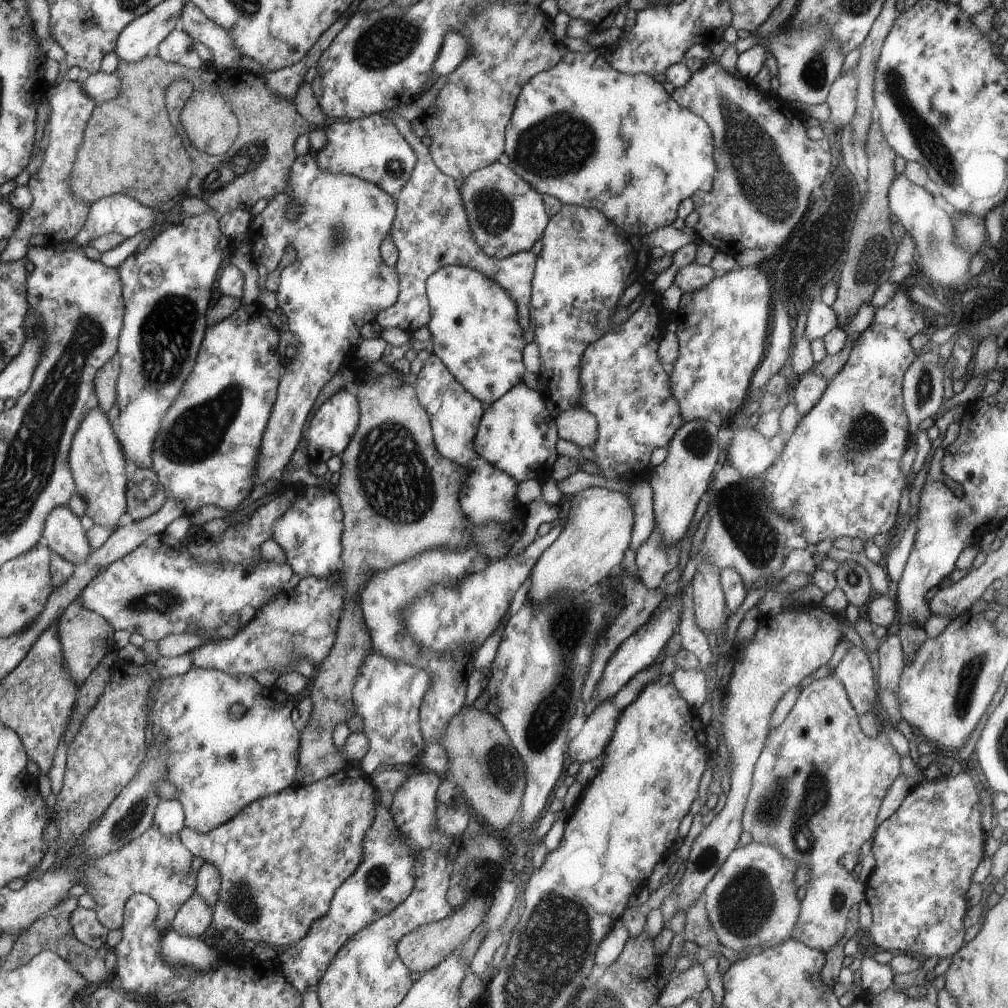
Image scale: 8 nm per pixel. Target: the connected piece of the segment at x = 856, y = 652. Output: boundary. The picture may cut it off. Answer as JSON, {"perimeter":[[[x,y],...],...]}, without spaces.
{"perimeter":[[[850,645],[848,654],[833,670],[832,676],[844,685],[852,706],[863,715],[872,710],[879,689],[868,655],[861,648]]]}

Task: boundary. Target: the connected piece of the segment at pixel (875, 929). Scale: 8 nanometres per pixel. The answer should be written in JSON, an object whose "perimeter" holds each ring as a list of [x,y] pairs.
{"perimeter":[[[966,769],[955,778],[942,776],[919,782],[912,786],[900,808],[877,826],[871,842],[876,865],[864,882],[864,894],[873,914],[869,933],[874,944],[883,950],[916,952],[924,958],[937,955],[941,959],[953,956],[965,943],[963,918],[970,906],[964,898],[972,875],[985,856],[984,829],[980,825],[982,806],[973,778]]]}

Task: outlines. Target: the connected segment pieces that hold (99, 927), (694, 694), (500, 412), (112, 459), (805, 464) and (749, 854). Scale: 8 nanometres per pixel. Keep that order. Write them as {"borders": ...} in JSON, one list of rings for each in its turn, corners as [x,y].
{"borders":[[[[76,907],[69,916],[75,937],[93,949],[106,947],[110,930],[97,916],[97,912],[84,907]]],[[[678,667],[670,676],[695,713],[704,702],[709,700],[707,676],[701,669],[683,669]]],[[[522,382],[511,388],[496,403],[492,403],[485,410],[484,418],[481,419],[481,424],[477,428],[476,449],[490,464],[507,472],[518,482],[536,479],[544,484],[551,478],[552,465],[558,460],[559,454],[556,454],[556,442],[558,440],[557,424],[546,408],[543,395]]],[[[100,408],[90,411],[73,436],[69,464],[75,483],[79,486],[78,494],[86,502],[85,514],[96,525],[116,528],[120,516],[128,511],[129,501],[125,453],[114,427]]],[[[903,283],[898,284],[892,301],[883,308],[877,308],[875,310],[874,320],[868,325],[865,332],[861,332],[861,336],[851,351],[841,373],[826,387],[818,404],[815,404],[810,409],[810,412],[807,412],[806,416],[801,418],[794,434],[786,437],[785,447],[780,453],[779,459],[764,474],[765,495],[771,507],[774,507],[774,510],[778,511],[781,515],[787,516],[788,522],[792,518],[792,524],[800,521],[803,524],[803,532],[801,534],[807,540],[808,544],[818,544],[825,538],[829,538],[833,542],[834,539],[842,537],[858,537],[863,541],[867,541],[881,532],[891,533],[900,521],[901,516],[898,512],[898,504],[906,483],[904,481],[904,474],[900,470],[900,459],[904,456],[904,452],[906,452],[910,444],[910,438],[912,438],[912,434],[909,432],[909,418],[903,403],[902,383],[906,369],[919,356],[919,352],[910,345],[909,340],[912,336],[918,334],[918,332],[922,332],[922,329],[924,329],[924,314],[917,308],[914,308],[915,302],[912,301],[907,293],[909,288],[906,288]]],[[[752,841],[744,847],[736,847],[703,892],[708,918],[719,943],[732,950],[749,951],[754,946],[773,947],[790,939],[801,907],[801,900],[796,895],[798,887],[794,883],[794,874],[799,867],[797,862],[784,856],[771,844]]]]}

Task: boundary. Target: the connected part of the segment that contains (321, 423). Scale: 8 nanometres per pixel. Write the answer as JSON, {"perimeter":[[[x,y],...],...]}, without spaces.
{"perimeter":[[[349,387],[340,389],[314,412],[310,420],[310,428],[305,434],[310,461],[326,463],[332,456],[340,454],[350,444],[352,435],[358,426],[360,426],[360,401],[354,390]]]}

